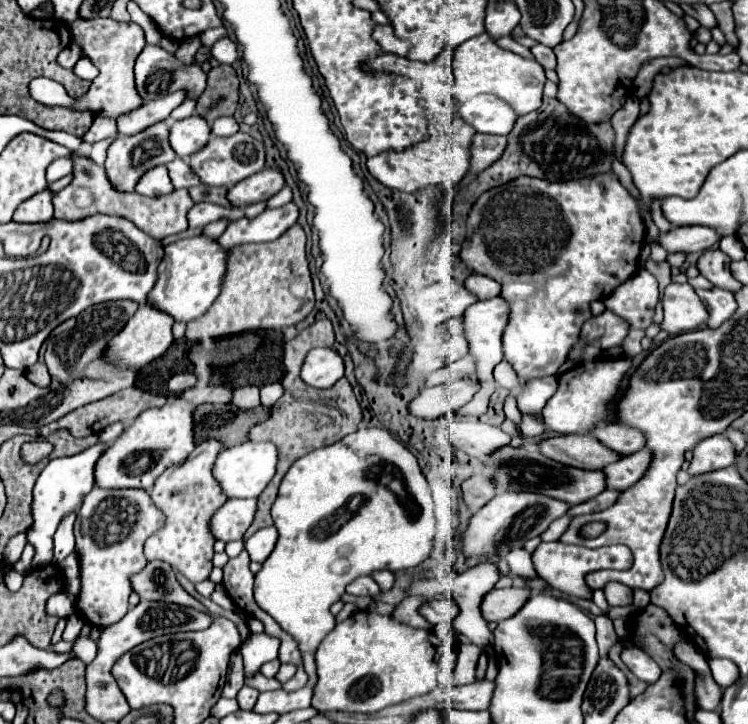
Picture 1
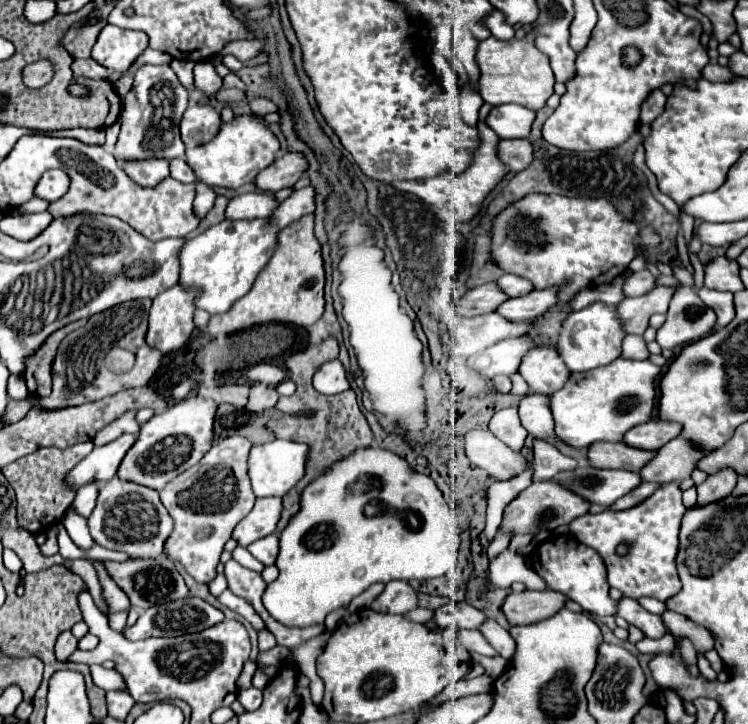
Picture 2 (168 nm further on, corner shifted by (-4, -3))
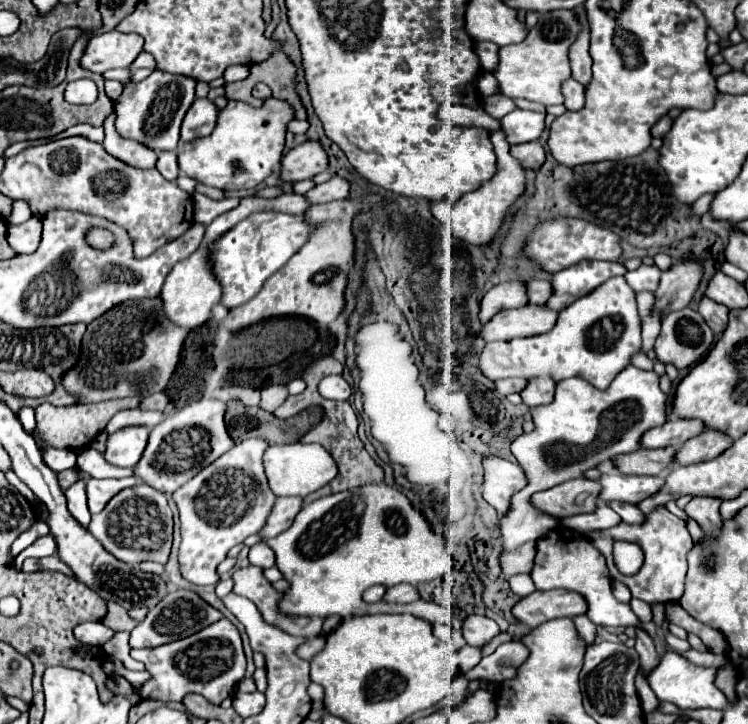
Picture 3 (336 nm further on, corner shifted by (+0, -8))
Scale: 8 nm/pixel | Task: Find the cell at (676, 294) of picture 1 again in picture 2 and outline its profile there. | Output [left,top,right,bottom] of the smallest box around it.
[656,285,716,349]

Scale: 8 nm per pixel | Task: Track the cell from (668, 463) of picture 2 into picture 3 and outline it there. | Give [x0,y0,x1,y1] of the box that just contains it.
[674,430,732,466]

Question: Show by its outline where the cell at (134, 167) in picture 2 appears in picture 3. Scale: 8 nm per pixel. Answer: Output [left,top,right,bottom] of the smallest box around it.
[102,112,156,168]

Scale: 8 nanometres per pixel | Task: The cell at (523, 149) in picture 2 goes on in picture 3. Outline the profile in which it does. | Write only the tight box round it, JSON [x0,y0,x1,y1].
[510,140,546,170]

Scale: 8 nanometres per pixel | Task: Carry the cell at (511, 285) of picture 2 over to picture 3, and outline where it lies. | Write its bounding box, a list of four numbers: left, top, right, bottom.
[528,280,552,304]

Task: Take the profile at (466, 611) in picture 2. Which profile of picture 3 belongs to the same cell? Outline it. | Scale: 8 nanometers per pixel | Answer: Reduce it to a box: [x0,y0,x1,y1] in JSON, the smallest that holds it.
[464,616,498,648]

